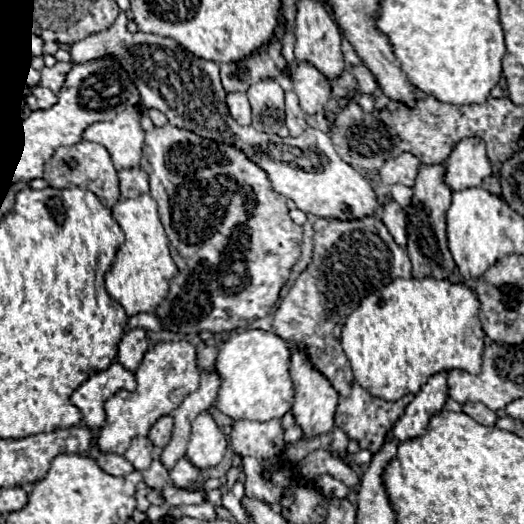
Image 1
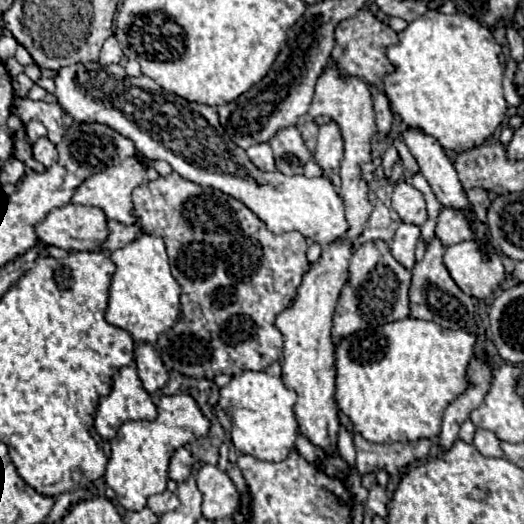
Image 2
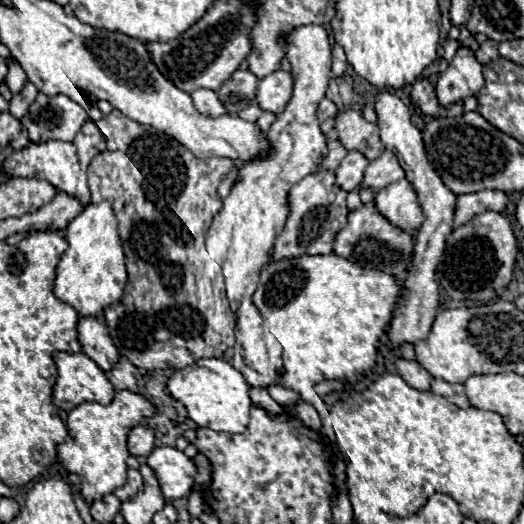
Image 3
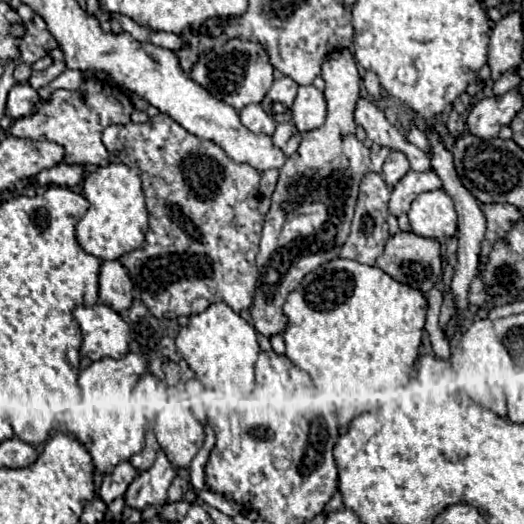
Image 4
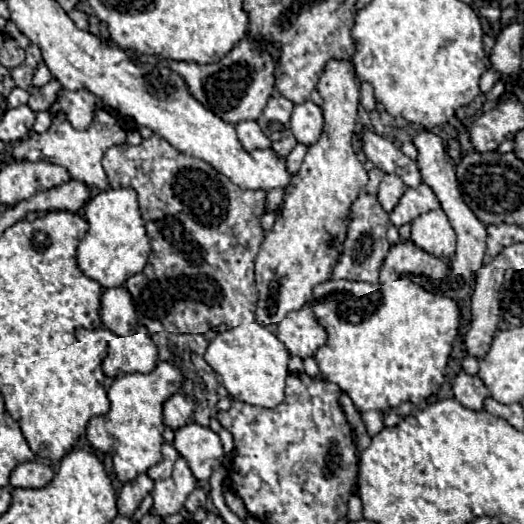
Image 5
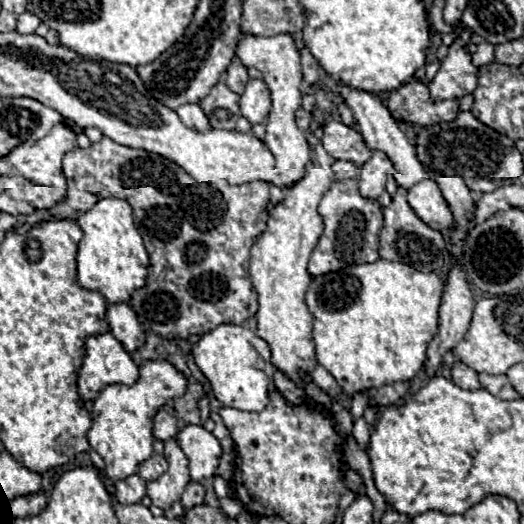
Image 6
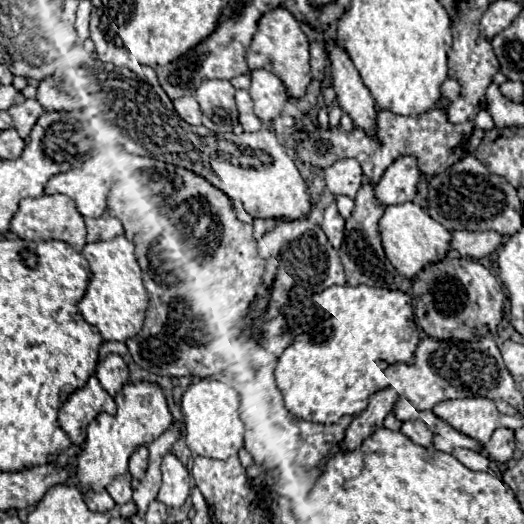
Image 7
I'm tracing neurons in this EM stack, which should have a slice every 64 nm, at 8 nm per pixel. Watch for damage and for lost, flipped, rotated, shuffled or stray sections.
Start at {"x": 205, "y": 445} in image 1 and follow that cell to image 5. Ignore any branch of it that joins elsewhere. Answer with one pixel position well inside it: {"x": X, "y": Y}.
{"x": 203, "y": 448}

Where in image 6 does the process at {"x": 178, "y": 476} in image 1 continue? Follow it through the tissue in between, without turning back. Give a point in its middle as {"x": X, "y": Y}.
{"x": 193, "y": 494}

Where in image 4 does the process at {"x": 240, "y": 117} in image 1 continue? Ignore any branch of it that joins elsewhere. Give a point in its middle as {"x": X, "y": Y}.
{"x": 253, "y": 117}

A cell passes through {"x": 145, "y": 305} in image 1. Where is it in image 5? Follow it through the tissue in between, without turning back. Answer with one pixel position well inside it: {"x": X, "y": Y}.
{"x": 116, "y": 247}

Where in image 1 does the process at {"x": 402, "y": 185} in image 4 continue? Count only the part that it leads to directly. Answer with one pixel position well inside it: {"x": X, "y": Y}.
{"x": 467, "y": 166}

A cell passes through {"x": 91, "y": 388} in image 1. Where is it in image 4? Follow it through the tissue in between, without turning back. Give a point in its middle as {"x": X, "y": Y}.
{"x": 106, "y": 334}

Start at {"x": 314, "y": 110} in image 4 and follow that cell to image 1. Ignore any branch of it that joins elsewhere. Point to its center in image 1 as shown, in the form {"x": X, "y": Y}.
{"x": 312, "y": 89}

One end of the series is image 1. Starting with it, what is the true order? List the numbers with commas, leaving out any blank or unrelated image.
1, 7, 2, 6, 3, 5, 4

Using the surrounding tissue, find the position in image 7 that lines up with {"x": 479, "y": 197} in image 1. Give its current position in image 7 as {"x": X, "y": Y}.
{"x": 412, "y": 210}

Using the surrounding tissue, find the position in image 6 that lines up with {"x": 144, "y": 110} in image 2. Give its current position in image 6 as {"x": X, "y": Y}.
{"x": 69, "y": 75}

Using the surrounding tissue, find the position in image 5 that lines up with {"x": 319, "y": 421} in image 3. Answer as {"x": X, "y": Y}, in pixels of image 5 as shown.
{"x": 351, "y": 411}

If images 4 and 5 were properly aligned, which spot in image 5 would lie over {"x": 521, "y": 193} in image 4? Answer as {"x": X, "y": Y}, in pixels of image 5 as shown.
{"x": 520, "y": 208}

